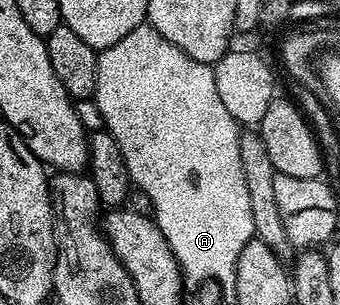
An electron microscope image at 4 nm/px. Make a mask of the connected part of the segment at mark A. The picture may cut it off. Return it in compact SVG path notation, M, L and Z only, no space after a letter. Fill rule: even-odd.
M150 24L133 28L129 36L121 36L117 44L98 51L98 55L93 97L104 127L121 148L134 189L151 201L150 213L177 260L184 283L212 281L223 288L234 287L237 256L255 237L255 229L241 169L241 127L217 96L214 69L181 52L177 44L165 40Z

